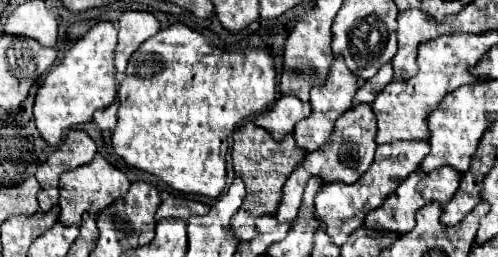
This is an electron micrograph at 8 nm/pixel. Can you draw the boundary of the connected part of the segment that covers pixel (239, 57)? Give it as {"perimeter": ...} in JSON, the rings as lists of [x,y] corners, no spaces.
{"perimeter":[[[178,22],[162,28],[130,56],[120,86],[120,112],[112,132],[112,148],[128,166],[156,174],[174,190],[218,198],[226,186],[226,150],[230,134],[252,114],[268,108],[274,98],[276,68],[274,56],[268,50],[220,50],[212,46],[202,32]]]}

